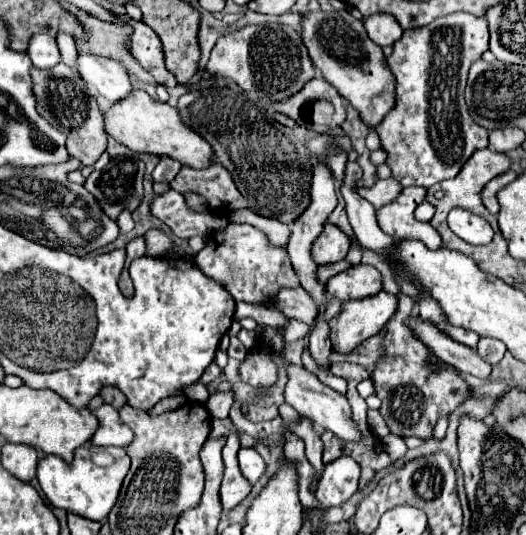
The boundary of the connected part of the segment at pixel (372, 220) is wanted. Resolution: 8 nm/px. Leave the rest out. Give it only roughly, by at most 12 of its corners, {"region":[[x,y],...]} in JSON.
{"region":[[348,162],[340,194],[362,248],[376,254],[396,240],[378,228],[376,208],[356,192],[362,168]]}

